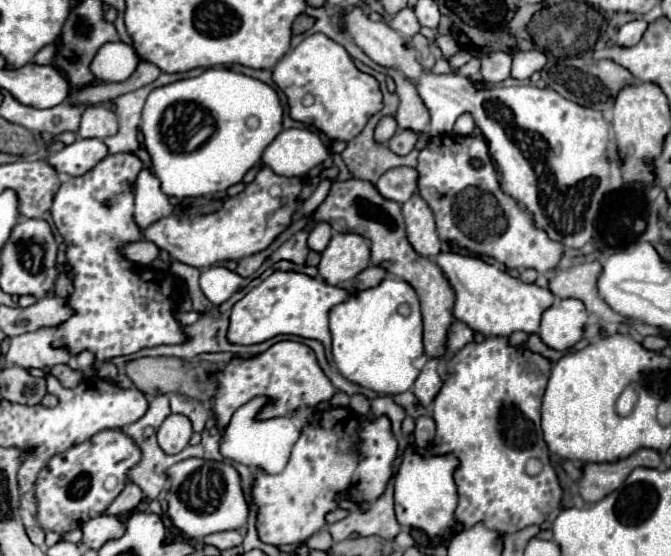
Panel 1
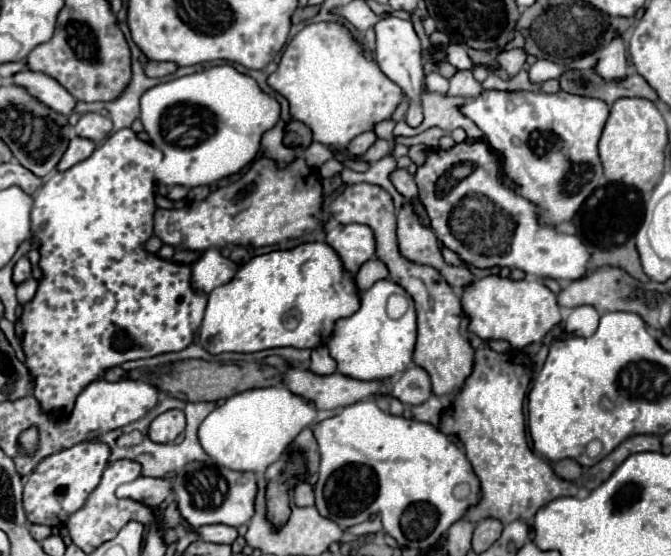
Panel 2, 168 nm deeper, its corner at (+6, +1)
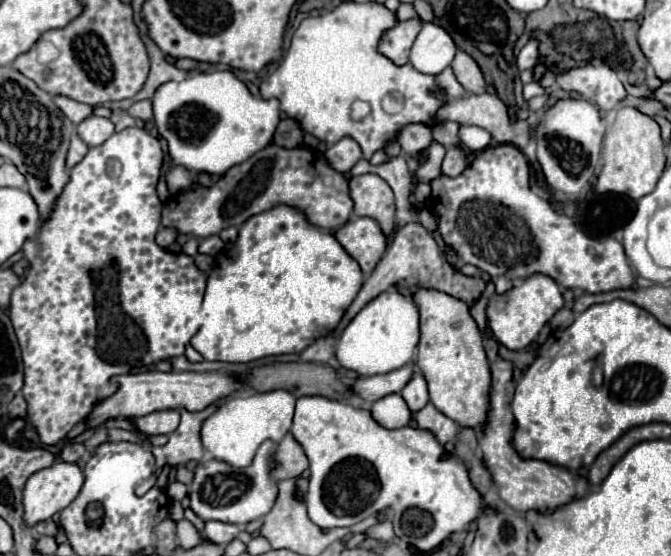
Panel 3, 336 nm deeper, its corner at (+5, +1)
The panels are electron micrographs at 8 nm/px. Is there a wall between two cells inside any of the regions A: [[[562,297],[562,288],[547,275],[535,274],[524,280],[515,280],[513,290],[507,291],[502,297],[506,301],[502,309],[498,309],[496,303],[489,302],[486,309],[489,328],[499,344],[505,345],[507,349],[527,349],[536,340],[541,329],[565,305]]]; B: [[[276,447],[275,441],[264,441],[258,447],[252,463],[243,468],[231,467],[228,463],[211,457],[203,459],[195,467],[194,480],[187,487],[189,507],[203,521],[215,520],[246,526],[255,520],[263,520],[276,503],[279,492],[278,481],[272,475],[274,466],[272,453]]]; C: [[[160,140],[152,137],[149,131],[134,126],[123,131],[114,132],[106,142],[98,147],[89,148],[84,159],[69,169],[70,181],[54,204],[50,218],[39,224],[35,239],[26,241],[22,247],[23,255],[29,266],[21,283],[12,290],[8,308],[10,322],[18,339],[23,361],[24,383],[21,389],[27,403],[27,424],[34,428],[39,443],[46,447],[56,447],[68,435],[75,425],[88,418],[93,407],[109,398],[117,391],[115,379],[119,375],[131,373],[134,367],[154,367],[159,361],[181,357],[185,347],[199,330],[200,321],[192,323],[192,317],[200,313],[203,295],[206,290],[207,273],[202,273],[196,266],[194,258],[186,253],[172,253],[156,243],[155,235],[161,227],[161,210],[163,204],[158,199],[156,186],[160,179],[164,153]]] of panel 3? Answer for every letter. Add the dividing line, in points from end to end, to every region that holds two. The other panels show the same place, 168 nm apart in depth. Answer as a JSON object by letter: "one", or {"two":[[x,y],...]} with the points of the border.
{"A":"one","B":"one","C":"one"}

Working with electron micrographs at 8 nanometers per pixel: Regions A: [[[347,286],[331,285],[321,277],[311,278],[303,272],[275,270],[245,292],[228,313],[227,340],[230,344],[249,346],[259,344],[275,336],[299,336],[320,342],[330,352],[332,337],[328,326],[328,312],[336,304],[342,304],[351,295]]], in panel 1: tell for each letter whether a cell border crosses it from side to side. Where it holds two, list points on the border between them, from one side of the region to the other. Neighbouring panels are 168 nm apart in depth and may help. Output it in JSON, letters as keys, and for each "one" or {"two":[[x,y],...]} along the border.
{"A":"one"}

